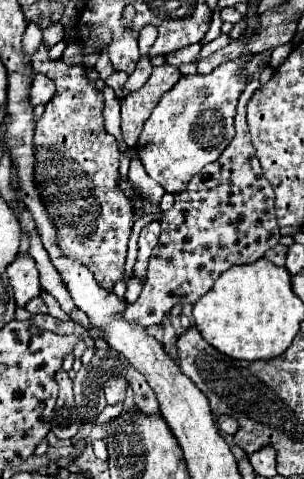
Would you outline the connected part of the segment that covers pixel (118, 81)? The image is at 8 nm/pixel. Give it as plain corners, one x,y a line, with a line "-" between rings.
115,71
111,77
105,79
105,83
115,89
115,95
117,95
117,97
121,97
121,95
125,93
125,81
127,81
127,75
121,73
121,71

